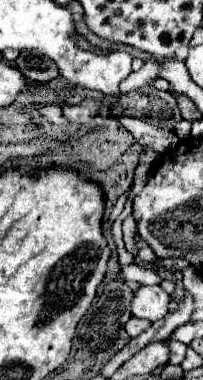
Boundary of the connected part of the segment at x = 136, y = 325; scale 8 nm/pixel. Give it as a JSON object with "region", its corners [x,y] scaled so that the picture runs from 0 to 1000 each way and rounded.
{"region":[[[645,834],[635,845],[626,845],[626,855],[616,855],[616,866],[626,866],[626,876],[635,876],[635,887],[675,887],[685,876],[704,876],[724,861],[744,855],[744,845],[724,845],[724,839],[685,839],[685,834]]]}

